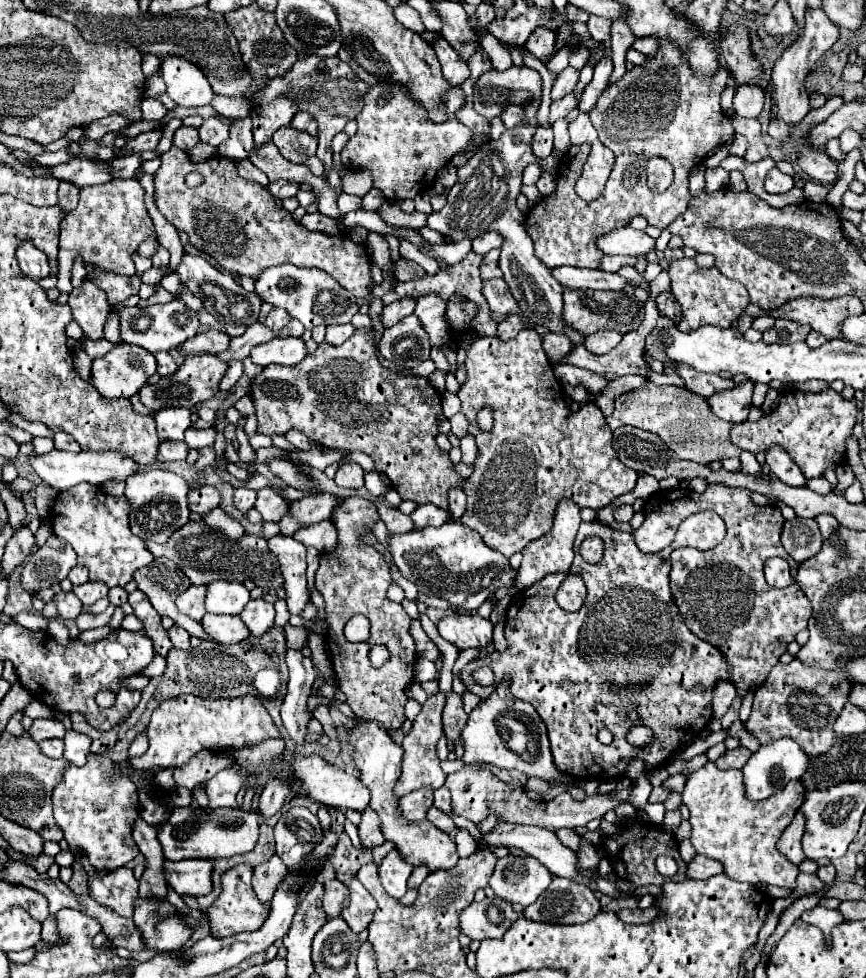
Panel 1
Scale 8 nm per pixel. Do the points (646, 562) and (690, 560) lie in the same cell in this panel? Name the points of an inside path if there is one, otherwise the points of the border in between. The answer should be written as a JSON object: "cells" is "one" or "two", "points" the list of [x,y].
{"cells":"two","points":[[724,539],[720,545],[713,547],[709,551],[681,548],[675,549],[671,553],[670,588],[674,601]]}

